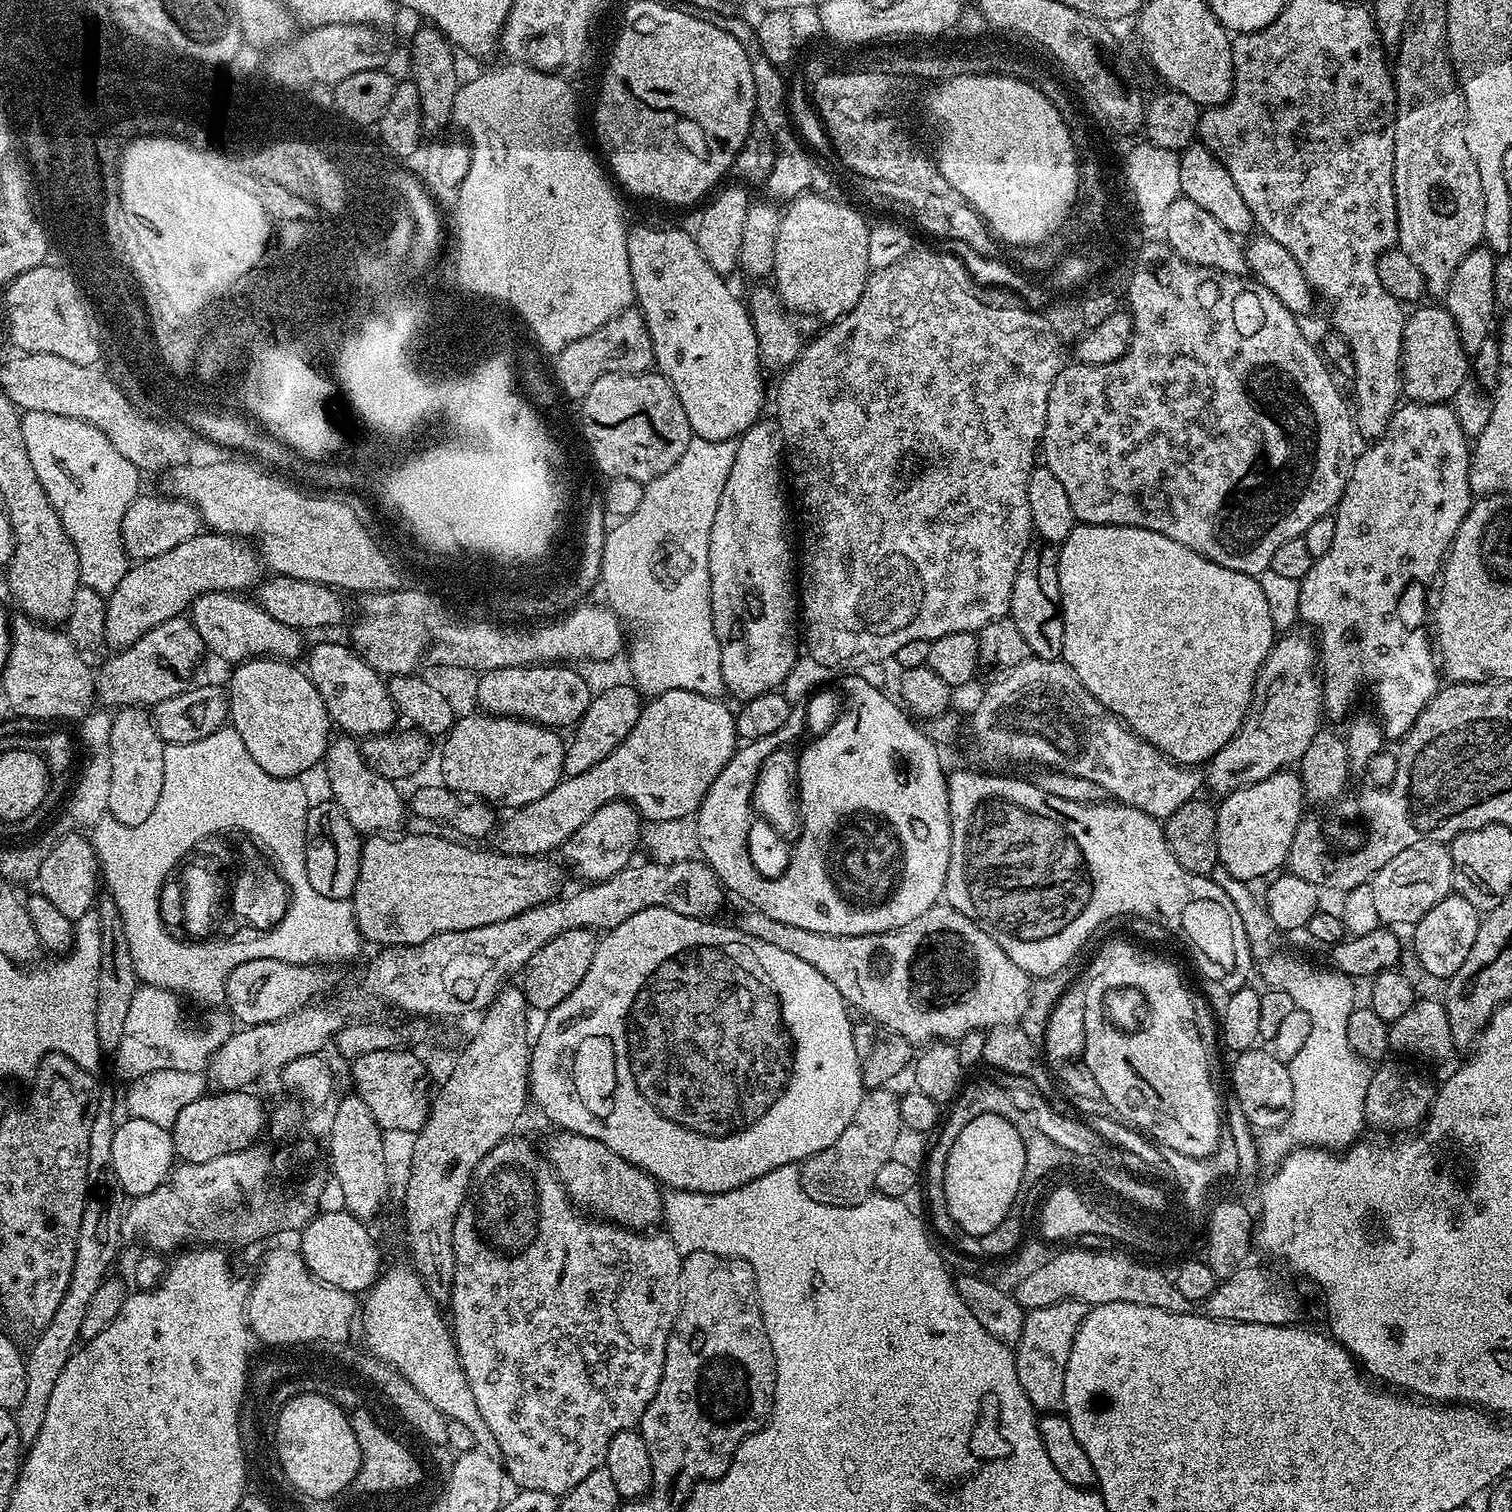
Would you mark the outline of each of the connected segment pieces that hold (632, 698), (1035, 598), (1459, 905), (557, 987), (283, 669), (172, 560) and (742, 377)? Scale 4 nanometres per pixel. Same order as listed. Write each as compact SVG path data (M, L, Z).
M631 683L628 684L616 684L593 695L586 714L582 714L579 723L571 729L572 741L569 739L564 749L564 776L586 774L590 766L598 766L598 762L609 756L624 741L626 734L634 730L634 722L640 717L642 696Z
M1029 546L1018 566L1018 574L1012 587L1010 615L1022 633L1022 638L1026 638L1026 646L1030 646L1035 659L1059 660L1064 655L1064 623L1060 617L1060 587L1056 569L1058 552L1052 546L1039 547Z
M1455 894L1442 898L1438 906L1430 906L1426 914L1411 929L1412 948L1416 951L1416 960L1420 968L1428 976L1440 982L1446 982L1466 962L1470 949L1474 946L1474 938L1478 938L1482 914L1466 898Z
M590 928L566 930L550 942L546 942L546 946L542 946L534 954L534 958L530 958L530 962L522 968L522 973L524 972L522 989L527 1007L532 1010L537 1008L540 1014L546 1014L551 1008L558 1006L558 1002L562 1002L562 998L571 994L574 986L582 982L582 978L586 978L586 970L590 970L590 962L596 953L597 943L597 933Z
M253 658L235 665L226 681L230 726L236 731L238 738L242 738L246 750L250 750L250 758L254 758L254 762L258 762L258 766L262 766L262 770L266 770L266 774L271 776L303 777L303 772L310 771L315 764L317 767L323 761L330 743L330 721L326 706L307 671L300 669L299 672L296 666L287 660Z
M211 530L201 531L157 557L133 563L106 600L107 647L130 647L160 623L181 615L203 592L232 592L239 584L259 581L260 568L261 557L247 539Z
M632 228L628 233L628 262L630 264L630 274L632 275L632 290L635 303L639 312L644 315L644 325L648 328L650 342L652 343L652 359L655 371L665 376L674 390L678 394L678 402L682 402L682 410L686 410L686 418L692 427L693 437L702 440L730 440L735 441L744 435L747 428L752 427L761 419L760 407L764 404L764 380L760 377L762 365L760 363L760 351L756 342L756 335L752 326L752 317L749 309L727 288L725 277L720 276L711 268L710 262L701 256L701 252L696 245L695 239L684 232L679 232L676 228Z

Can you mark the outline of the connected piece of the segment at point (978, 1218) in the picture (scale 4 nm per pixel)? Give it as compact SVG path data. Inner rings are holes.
M998 1114L974 1118L954 1138L946 1158L944 1192L950 1217L968 1235L979 1238L990 1235L1016 1208L1016 1199L1022 1196L1024 1169L1026 1146L1020 1129Z

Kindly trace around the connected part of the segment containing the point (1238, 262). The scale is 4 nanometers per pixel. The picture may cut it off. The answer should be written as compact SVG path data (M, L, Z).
M1182 194L1174 202L1170 202L1170 210L1162 221L1164 227L1163 239L1168 247L1173 248L1186 263L1193 264L1199 268L1210 268L1220 274L1231 274L1244 276L1249 271L1248 259L1244 257L1244 248L1239 244L1237 237L1209 214L1202 210L1198 202L1188 200Z

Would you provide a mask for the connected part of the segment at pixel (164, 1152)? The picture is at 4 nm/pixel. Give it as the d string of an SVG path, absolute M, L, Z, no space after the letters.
M131 1115L125 1119L121 1119L114 1130L112 1165L120 1187L124 1189L125 1197L135 1198L150 1194L152 1190L162 1186L173 1172L177 1154L169 1129Z

